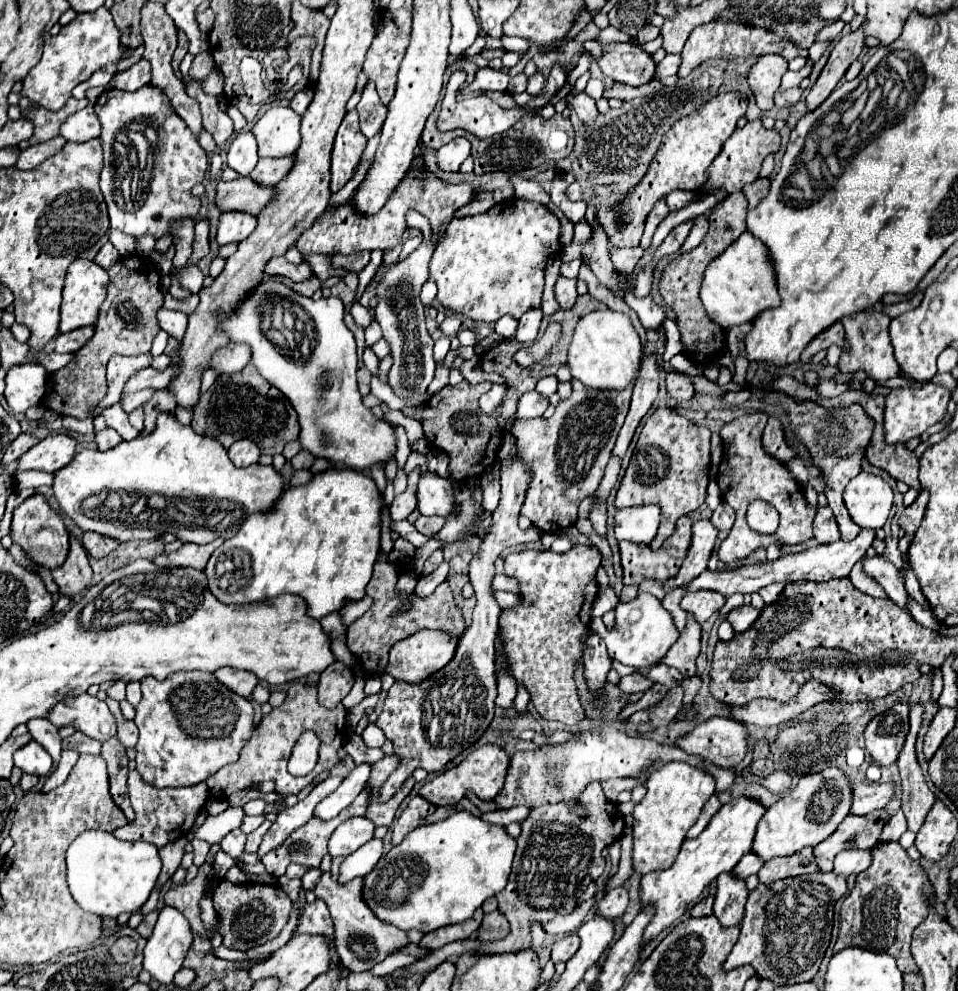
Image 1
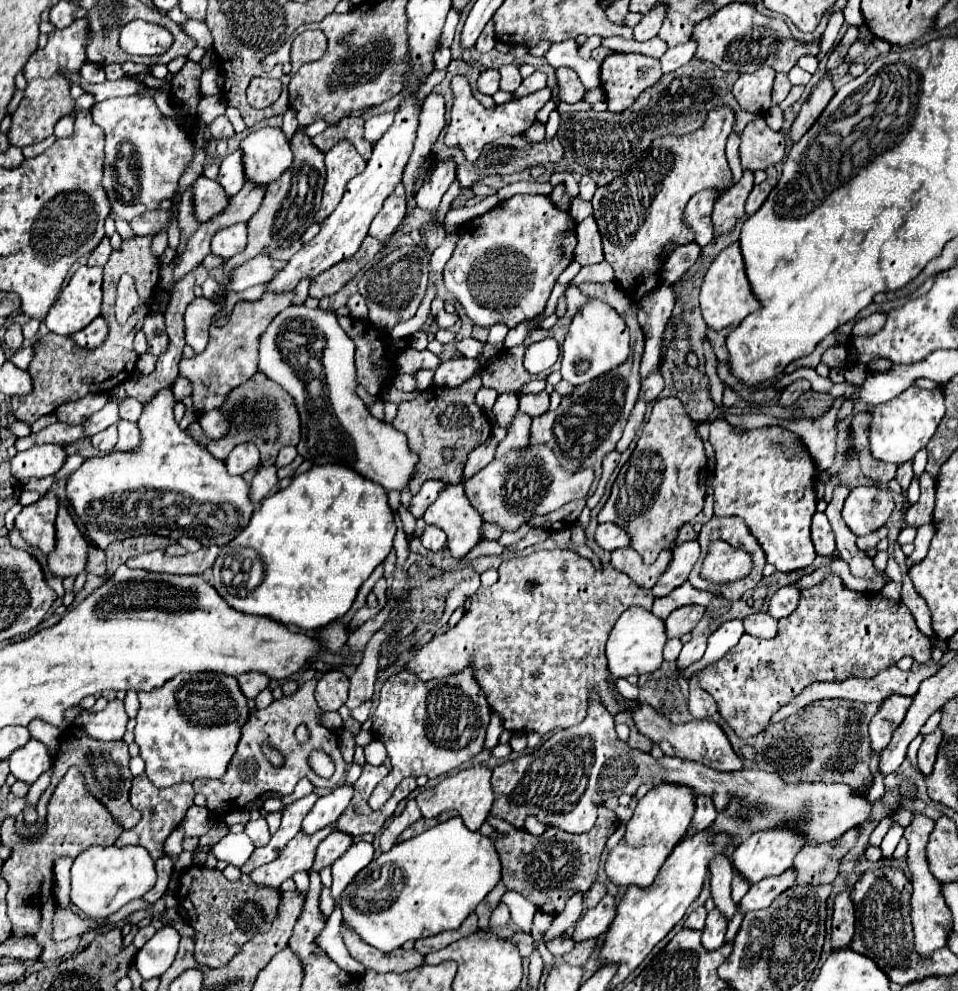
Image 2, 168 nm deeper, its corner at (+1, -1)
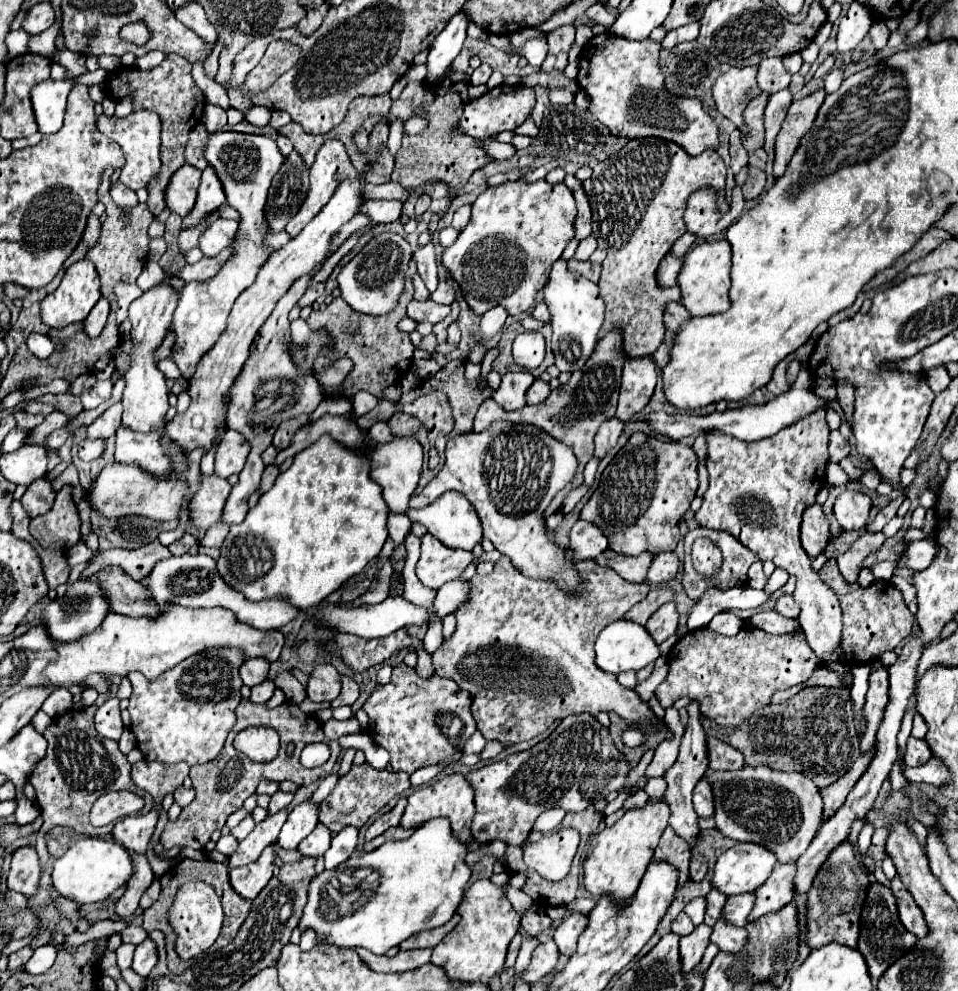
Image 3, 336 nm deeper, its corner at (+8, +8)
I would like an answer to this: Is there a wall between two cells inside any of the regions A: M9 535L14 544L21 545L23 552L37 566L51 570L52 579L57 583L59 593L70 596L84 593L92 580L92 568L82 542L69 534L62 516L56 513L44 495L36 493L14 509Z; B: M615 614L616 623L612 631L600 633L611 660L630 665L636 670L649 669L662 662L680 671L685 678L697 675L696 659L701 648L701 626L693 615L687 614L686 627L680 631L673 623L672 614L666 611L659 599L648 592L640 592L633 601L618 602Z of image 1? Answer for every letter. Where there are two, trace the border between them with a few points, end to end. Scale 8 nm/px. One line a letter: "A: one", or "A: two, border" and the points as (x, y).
A: two, border (70, 534), (68, 539), (69, 547), (65, 559), (51, 570)
B: two, border (680, 631), (678, 637), (661, 658), (661, 661)

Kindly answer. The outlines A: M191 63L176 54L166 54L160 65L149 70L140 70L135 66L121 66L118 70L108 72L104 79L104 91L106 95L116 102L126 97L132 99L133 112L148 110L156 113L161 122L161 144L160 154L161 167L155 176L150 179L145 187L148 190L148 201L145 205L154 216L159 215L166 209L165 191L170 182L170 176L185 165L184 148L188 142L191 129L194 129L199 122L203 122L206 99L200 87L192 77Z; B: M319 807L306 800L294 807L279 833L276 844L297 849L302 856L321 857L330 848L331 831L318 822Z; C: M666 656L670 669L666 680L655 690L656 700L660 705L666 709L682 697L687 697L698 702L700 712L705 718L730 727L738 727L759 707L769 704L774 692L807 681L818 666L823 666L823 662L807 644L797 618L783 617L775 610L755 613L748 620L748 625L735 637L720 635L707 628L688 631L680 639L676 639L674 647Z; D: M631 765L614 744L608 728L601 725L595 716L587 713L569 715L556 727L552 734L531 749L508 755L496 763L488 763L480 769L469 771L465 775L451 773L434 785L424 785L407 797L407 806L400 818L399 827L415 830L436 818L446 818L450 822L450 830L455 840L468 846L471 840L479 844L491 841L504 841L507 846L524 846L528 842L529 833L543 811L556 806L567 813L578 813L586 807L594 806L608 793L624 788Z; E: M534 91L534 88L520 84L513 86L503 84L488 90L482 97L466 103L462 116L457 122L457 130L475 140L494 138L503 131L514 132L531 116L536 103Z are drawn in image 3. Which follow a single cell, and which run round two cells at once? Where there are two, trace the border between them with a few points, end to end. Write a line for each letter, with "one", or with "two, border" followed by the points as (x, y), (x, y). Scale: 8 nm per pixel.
A: one
B: two, border (319, 824), (297, 845), (297, 848)
C: two, border (748, 625), (753, 625), (772, 634), (786, 635), (801, 632)
D: two, border (465, 775), (465, 780), (473, 791), (474, 814), (470, 826), (472, 838)
E: one

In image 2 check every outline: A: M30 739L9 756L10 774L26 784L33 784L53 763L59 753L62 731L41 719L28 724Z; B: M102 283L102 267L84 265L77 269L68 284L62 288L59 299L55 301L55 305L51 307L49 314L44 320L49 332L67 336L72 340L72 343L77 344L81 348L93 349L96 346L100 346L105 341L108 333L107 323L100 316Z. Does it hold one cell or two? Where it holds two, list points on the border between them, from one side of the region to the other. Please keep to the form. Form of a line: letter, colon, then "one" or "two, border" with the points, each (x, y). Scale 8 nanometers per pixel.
A: two, border (30, 738), (38, 739), (49, 751), (52, 759)
B: two, border (99, 314), (80, 330), (67, 336)

